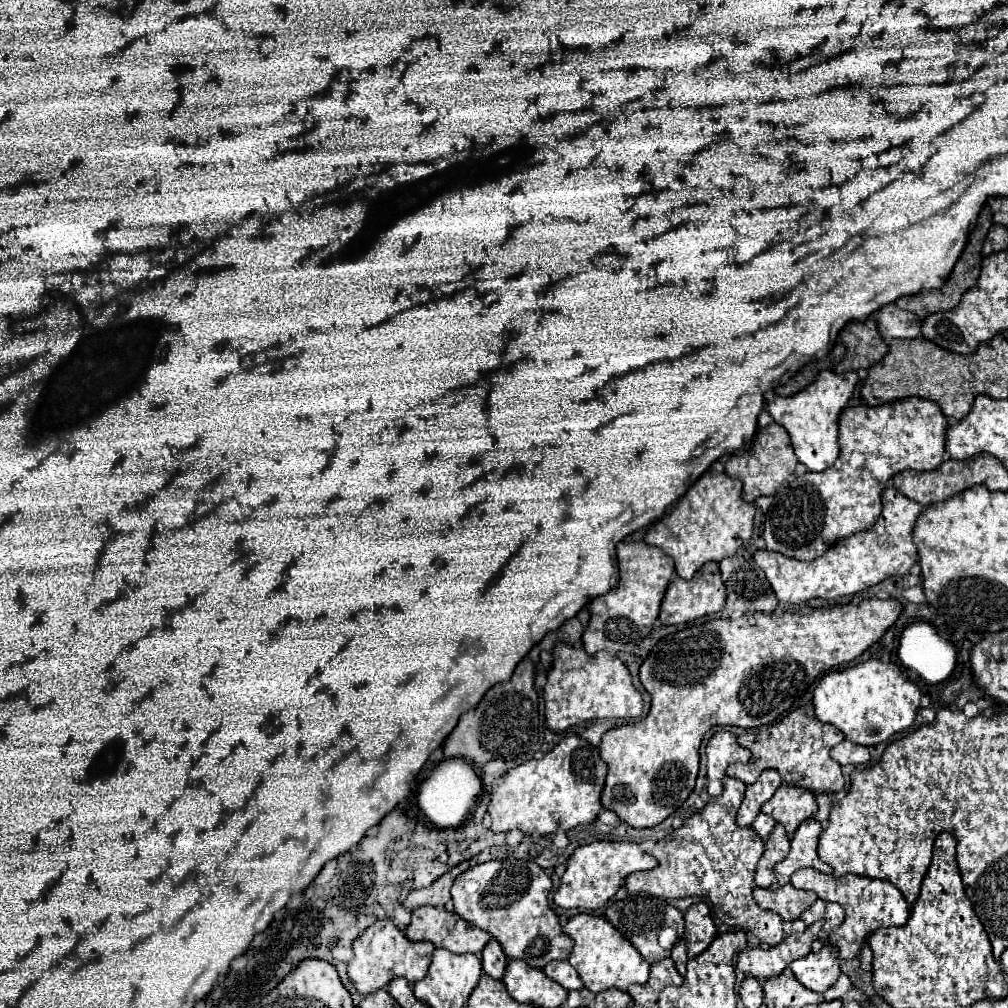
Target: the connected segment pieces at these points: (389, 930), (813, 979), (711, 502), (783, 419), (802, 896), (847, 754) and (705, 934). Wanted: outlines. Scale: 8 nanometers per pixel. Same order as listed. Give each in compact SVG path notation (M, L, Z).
M382 919L376 921L374 925L370 925L364 935L360 935L354 943L354 957L348 963L348 977L354 985L354 989L362 995L374 993L378 989L386 989L388 983L396 977L406 977L408 983L416 983L420 979L426 977L428 967L430 967L430 959L434 953L434 945L424 941L424 943L414 943L410 939L406 939L406 935L390 921L390 919Z
M826 943L820 953L810 953L790 965L796 979L810 991L824 993L840 977L840 963L836 951Z
M706 471L702 475L702 481L694 483L684 497L680 497L674 505L674 509L670 511L670 515L658 519L646 533L646 543L660 547L666 551L666 555L672 555L674 563L676 563L676 573L682 579L692 579L692 575L708 561L722 561L724 557L732 557L734 551L750 539L752 535L752 521L754 521L754 513L756 507L754 503L746 503L742 499L742 483L740 479L734 479L726 473L718 473L718 471Z
M822 371L818 379L804 391L792 397L776 397L774 401L770 401L768 409L772 419L788 431L798 461L804 463L810 471L824 471L832 467L834 461L838 459L838 453L840 453L838 417L846 409L856 383L858 383L858 373L854 371L848 371L842 375L836 375L832 371Z
M790 883L778 889L754 889L754 899L762 909L772 909L784 921L798 919L818 897L812 891L800 891Z
M844 739L842 743L838 743L830 751L830 757L834 761L838 761L840 765L864 765L864 763L870 761L870 751L868 751L868 747L854 745L852 741Z
M704 901L694 903L686 913L686 931L684 931L684 939L686 939L686 947L688 947L688 957L698 957L702 951L708 949L708 945L714 941L716 937L716 927L714 921L710 917L710 909Z

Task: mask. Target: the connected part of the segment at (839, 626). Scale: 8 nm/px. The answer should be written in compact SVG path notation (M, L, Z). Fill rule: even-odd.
M864 599L860 605L838 605L838 607L832 607L832 609L814 609L810 615L790 615L790 613L782 613L782 615L768 615L768 613L752 613L748 617L740 617L740 619L710 619L702 625L692 625L688 629L682 629L674 635L668 635L664 639L660 639L650 655L646 657L646 661L642 663L640 667L640 681L644 685L644 689L650 693L652 697L652 709L648 713L646 719L638 721L638 723L632 723L632 725L620 725L612 731L606 731L604 737L602 737L602 743L600 743L600 757L606 761L608 765L608 777L606 777L606 785L604 785L604 791L602 791L602 805L606 809L612 809L618 813L618 817L622 821L626 821L630 827L636 827L636 829L644 829L644 827L656 827L658 823L662 823L668 815L672 815L686 799L688 795L692 793L694 789L694 783L696 783L696 775L698 775L698 763L700 763L700 755L698 755L698 749L700 749L700 743L702 743L702 737L708 729L716 727L716 725L736 725L736 727L762 727L762 725L770 725L774 723L780 715L784 715L786 711L792 709L792 705L796 703L798 697L802 697L816 681L818 677L822 677L824 673L828 673L830 669L838 667L838 665L844 665L844 663L850 663L854 661L856 657L860 657L870 645L874 645L884 633L886 629L898 619L898 599Z

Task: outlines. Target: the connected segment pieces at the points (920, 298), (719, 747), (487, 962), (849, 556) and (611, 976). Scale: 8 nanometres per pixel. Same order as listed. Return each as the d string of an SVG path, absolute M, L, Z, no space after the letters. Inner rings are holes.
M986 205L986 207L982 209L982 213L980 213L980 219L978 219L976 229L974 229L974 231L970 233L970 237L968 237L966 249L962 251L956 267L954 267L952 275L948 277L948 281L944 283L944 287L932 289L932 291L922 291L922 293L910 295L910 297L900 297L900 299L896 301L896 305L898 305L900 309L904 309L904 311L910 311L910 313L918 315L918 317L928 317L928 315L932 315L932 313L936 313L936 311L954 309L954 307L960 303L962 295L978 283L978 275L980 275L980 269L982 269L982 251L980 251L980 247L982 247L982 243L984 243L984 239L986 239L988 229L992 227L992 223L994 223L994 221L992 221L992 211L990 211L990 207Z
M718 731L706 747L708 755L708 793L710 797L718 797L724 789L722 779L726 777L726 769L732 763L748 763L750 751L740 747L736 737L728 731Z
M490 939L488 945L482 951L482 969L484 969L484 973L490 975L492 979L502 981L504 971L506 971L506 963L508 963L508 957L500 949L500 943L496 943L496 939Z
M888 487L884 491L882 503L884 503L882 515L878 517L872 529L846 537L844 541L830 547L822 557L810 563L796 561L772 551L756 551L754 561L766 573L766 579L770 581L776 597L788 605L806 603L808 599L814 597L834 599L860 593L872 585L878 585L886 577L906 575L910 567L918 561L918 551L912 541L912 529L924 507L904 497L894 487Z
M580 913L568 921L564 933L574 939L574 949L570 955L570 965L578 971L584 987L592 993L606 991L610 987L626 991L628 985L638 983L644 985L650 975L650 965L642 959L642 955L604 919Z

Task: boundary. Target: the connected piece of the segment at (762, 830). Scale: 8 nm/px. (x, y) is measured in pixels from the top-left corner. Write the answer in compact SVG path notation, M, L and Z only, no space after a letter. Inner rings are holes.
M760 813L756 819L754 819L754 823L752 823L752 829L762 837L762 839L766 839L768 837L768 833L772 831L772 827L776 825L776 821L770 817L770 815L764 815L764 813Z

